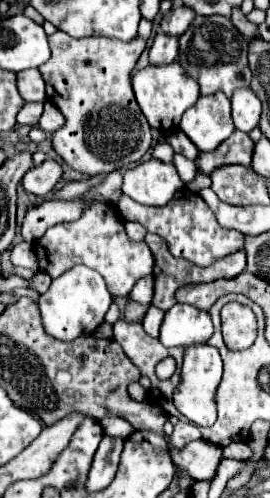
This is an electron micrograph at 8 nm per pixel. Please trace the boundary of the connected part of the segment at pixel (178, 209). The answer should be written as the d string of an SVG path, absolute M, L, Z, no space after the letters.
M181 193L179 199L175 197L165 207L145 207L145 205L135 203L127 195L123 195L117 203L117 209L127 221L137 221L149 233L155 233L161 239L165 239L171 255L187 259L187 261L195 263L197 267L209 267L217 259L223 259L235 251L243 249L245 235L241 235L239 231L219 227L215 213L207 207L207 203L203 203L203 199L197 193Z

